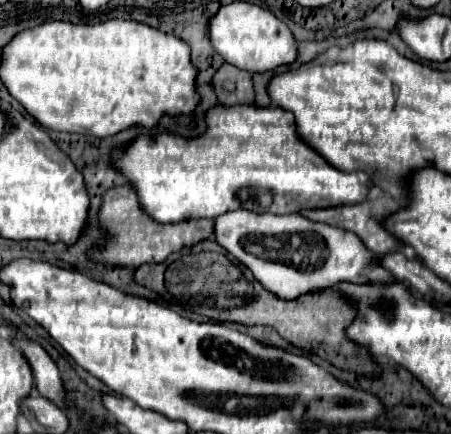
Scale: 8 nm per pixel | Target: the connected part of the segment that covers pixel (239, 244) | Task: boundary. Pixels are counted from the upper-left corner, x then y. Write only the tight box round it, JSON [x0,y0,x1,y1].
[215,210,391,298]

